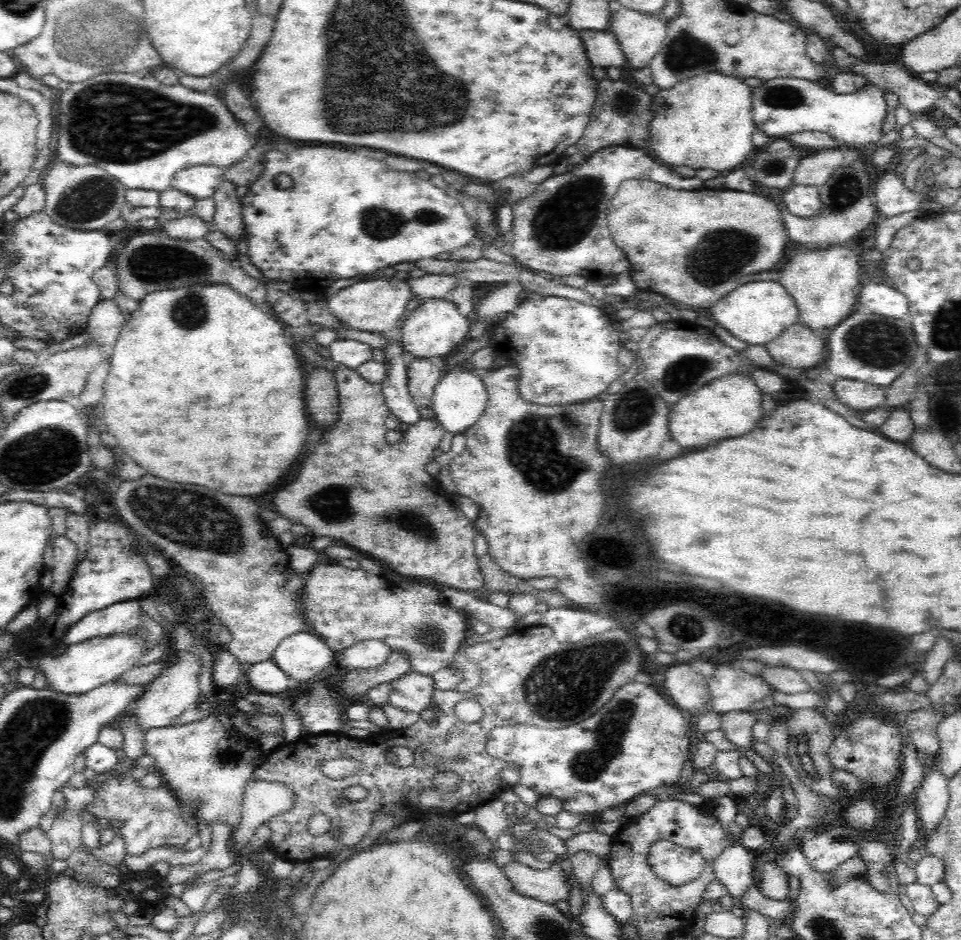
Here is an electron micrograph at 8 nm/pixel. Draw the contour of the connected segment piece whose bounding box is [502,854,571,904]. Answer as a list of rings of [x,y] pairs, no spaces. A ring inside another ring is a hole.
[[[567,854],[559,856],[550,868],[543,870],[516,861],[502,866],[502,871],[514,883],[514,889],[518,893],[554,904],[560,900],[567,901],[570,896],[571,887],[560,866],[565,858]]]

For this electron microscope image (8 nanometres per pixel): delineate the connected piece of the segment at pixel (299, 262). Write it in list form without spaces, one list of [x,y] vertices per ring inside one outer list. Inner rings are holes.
[[[266,146],[264,150],[263,161],[266,169],[259,180],[256,180],[248,187],[248,194],[241,198],[242,214],[246,224],[244,235],[247,237],[248,250],[247,259],[256,265],[262,274],[268,279],[280,282],[292,282],[298,290],[305,291],[324,291],[338,278],[352,278],[358,274],[370,274],[374,270],[392,266],[399,262],[412,262],[423,258],[437,258],[442,252],[452,252],[456,248],[468,246],[476,238],[476,230],[478,224],[476,220],[472,220],[462,207],[461,200],[457,194],[448,196],[442,188],[434,186],[424,180],[418,178],[416,174],[408,174],[408,172],[398,172],[384,166],[384,162],[372,160],[368,156],[360,156],[360,154],[348,154],[348,150],[334,150],[334,148],[298,148],[298,150],[276,150]],[[280,174],[285,174],[292,178],[293,184],[290,188],[278,188],[276,186],[276,178]]]

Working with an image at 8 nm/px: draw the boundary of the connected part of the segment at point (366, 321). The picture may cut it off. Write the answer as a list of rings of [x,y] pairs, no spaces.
[[[369,276],[369,280],[358,281],[348,288],[338,290],[326,303],[332,311],[333,318],[350,325],[352,329],[376,334],[387,334],[387,332],[394,334],[394,328],[400,330],[404,324],[404,314],[407,313],[406,306],[410,299],[412,299],[412,293],[410,293],[410,286],[405,277],[375,279]]]

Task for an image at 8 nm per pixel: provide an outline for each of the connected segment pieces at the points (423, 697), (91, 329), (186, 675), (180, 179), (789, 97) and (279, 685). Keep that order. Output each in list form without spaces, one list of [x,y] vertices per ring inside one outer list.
[[[413,671],[392,682],[390,695],[389,704],[406,712],[420,714],[437,704],[433,676]]]
[[[102,299],[90,313],[85,332],[90,334],[93,344],[111,351],[128,316],[129,313],[122,312],[113,300]]]
[[[178,652],[176,662],[158,679],[148,684],[145,694],[126,710],[126,715],[132,715],[142,732],[150,728],[172,727],[180,718],[180,714],[198,705],[202,700],[200,694],[200,673],[202,664],[197,655],[190,652]]]
[[[197,165],[180,170],[172,180],[171,187],[182,190],[195,200],[213,196],[225,182],[226,168],[215,165]]]
[[[774,78],[764,80],[763,87],[752,88],[754,125],[767,134],[771,140],[789,134],[818,131],[829,134],[847,148],[866,148],[879,145],[882,138],[882,124],[888,114],[884,90],[871,83],[852,94],[836,94],[823,88],[817,81],[802,78]]]
[[[272,659],[245,668],[244,678],[250,682],[258,693],[285,694],[288,689],[288,680],[290,680]]]

